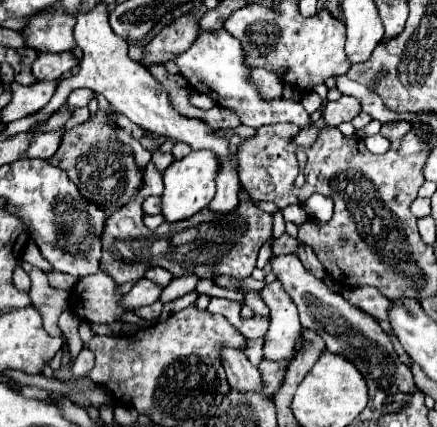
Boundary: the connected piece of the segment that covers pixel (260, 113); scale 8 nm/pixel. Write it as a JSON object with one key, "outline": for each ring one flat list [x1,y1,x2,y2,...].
{"outline":[[224,28,214,34,202,34,184,54,178,56,176,64,180,68,180,74,190,82,190,86,196,92,208,94,218,106,230,108,238,114,240,122,252,128,260,128,264,124,276,124,276,122,292,122,300,128,306,128,312,124,308,112,296,98,274,98,266,100,254,82,250,82,252,68,244,64,244,50,238,38,228,34]]}

